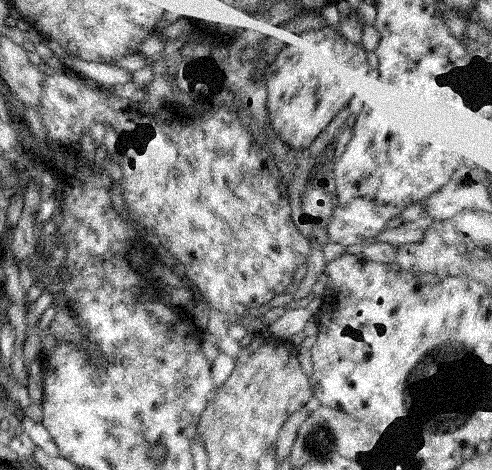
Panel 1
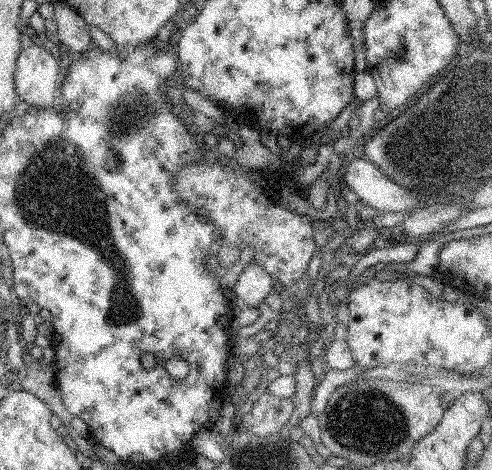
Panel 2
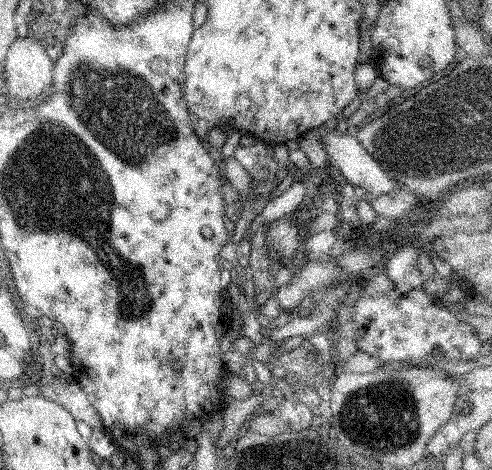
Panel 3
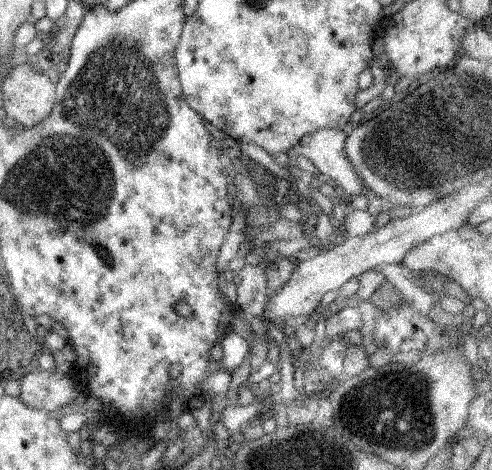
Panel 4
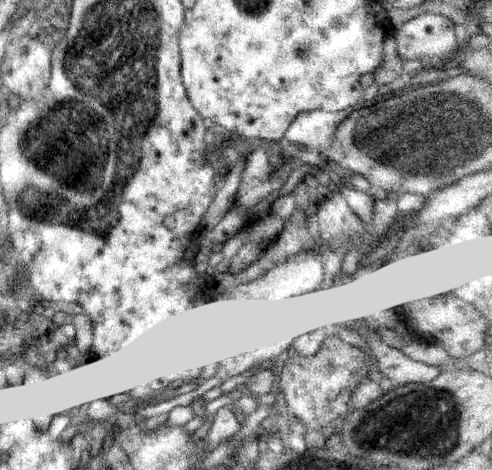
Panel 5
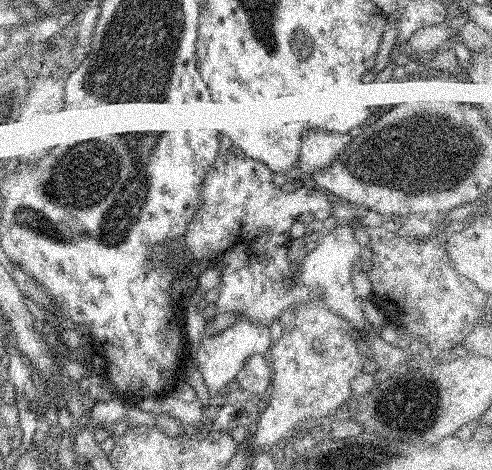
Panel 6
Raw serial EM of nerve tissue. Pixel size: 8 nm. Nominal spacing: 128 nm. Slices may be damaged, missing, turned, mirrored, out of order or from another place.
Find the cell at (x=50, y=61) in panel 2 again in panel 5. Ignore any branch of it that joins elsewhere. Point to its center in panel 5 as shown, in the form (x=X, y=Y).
(x=24, y=67)

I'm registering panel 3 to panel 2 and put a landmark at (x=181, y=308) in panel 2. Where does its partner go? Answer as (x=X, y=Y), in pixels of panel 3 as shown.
(x=185, y=305)

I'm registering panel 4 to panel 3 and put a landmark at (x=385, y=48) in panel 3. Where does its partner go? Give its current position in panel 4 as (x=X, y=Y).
(x=385, y=46)

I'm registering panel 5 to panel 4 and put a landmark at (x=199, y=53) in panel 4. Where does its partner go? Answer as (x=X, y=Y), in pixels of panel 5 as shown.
(x=194, y=43)

